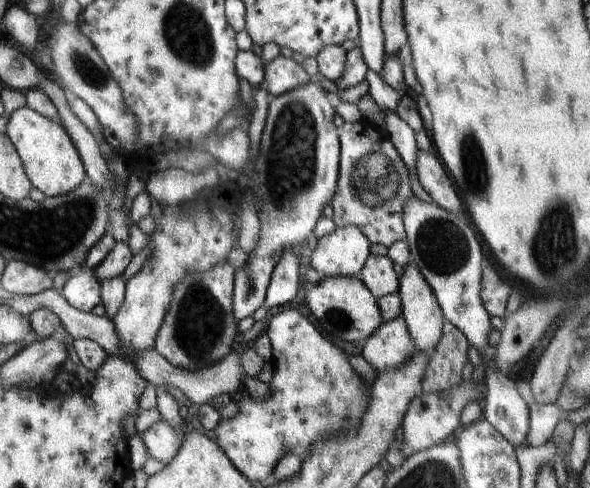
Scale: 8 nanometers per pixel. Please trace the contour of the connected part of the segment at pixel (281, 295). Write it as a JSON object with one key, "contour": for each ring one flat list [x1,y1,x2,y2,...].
{"contour":[[287,249,277,261,266,290,265,306,271,314,277,306,289,305,299,294,299,255]]}

